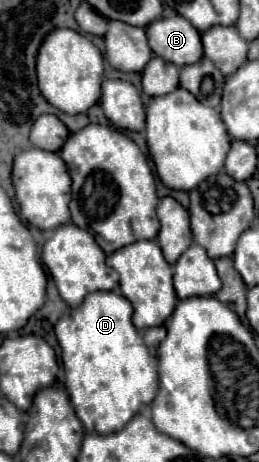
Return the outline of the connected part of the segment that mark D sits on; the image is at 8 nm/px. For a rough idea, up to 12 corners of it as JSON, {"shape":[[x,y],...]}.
{"shape":[[117,291],[54,326],[85,431],[153,401],[157,369]]}

